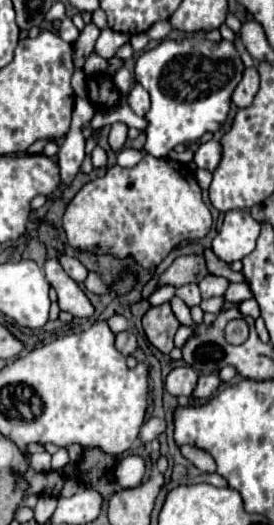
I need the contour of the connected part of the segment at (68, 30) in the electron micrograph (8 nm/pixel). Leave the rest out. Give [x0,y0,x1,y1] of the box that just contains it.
[59,17,79,43]

